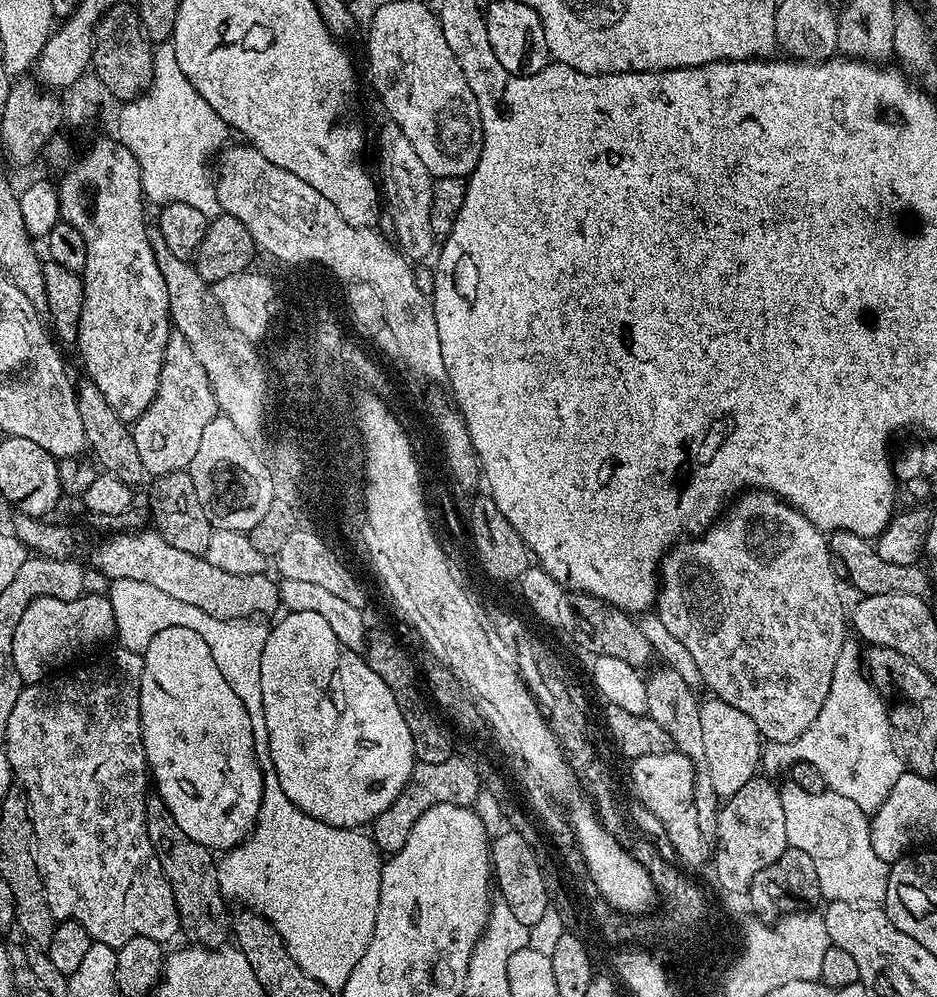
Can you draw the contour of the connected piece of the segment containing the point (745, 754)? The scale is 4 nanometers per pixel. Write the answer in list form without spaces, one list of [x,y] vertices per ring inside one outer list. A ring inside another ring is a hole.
[[[715,698],[705,699],[700,706],[704,766],[714,783],[717,796],[727,798],[757,775],[762,737],[748,715],[737,707]]]

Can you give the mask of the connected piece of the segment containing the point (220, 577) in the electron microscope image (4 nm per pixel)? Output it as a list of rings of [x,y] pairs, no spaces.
[[[120,530],[109,540],[104,540],[96,549],[92,552],[92,564],[101,572],[104,576],[109,576],[109,581],[116,581],[118,579],[133,579],[137,582],[146,582],[147,585],[154,586],[155,589],[162,590],[165,594],[170,594],[173,598],[178,598],[181,602],[186,602],[187,605],[198,606],[199,610],[202,610],[205,614],[213,615],[214,618],[220,620],[241,620],[247,621],[249,618],[262,618],[258,616],[264,616],[267,612],[272,612],[275,608],[279,609],[281,607],[280,603],[280,585],[274,579],[271,580],[271,575],[259,572],[258,574],[230,574],[227,570],[222,570],[218,566],[210,566],[210,562],[204,560],[203,555],[195,556],[194,554],[186,554],[186,550],[178,550],[178,546],[170,546],[170,542],[166,542],[166,538],[162,538],[159,532],[155,530],[149,530],[149,532],[136,532],[137,530]]]

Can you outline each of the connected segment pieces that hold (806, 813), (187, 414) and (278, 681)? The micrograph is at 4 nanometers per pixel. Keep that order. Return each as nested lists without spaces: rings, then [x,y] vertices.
[[[785,784],[780,788],[780,797],[782,811],[786,813],[788,843],[810,854],[814,870],[818,870],[821,897],[828,902],[841,900],[861,906],[879,905],[886,894],[889,865],[874,854],[869,813],[837,792],[810,793],[797,784]]]
[[[173,331],[166,342],[158,390],[148,409],[130,428],[145,473],[155,478],[188,469],[202,433],[206,431],[206,422],[217,415],[216,395],[210,386],[210,378],[206,378],[202,362],[198,362],[194,350],[190,350],[190,342],[186,342],[180,332]]]
[[[311,610],[301,612],[288,612],[277,622],[276,625],[267,629],[265,646],[261,654],[261,690],[262,690],[262,710],[265,711],[265,730],[268,738],[268,748],[275,757],[276,768],[280,771],[280,779],[284,783],[284,788],[296,800],[297,804],[304,805],[308,812],[316,813],[316,816],[324,817],[335,824],[352,824],[357,830],[371,825],[394,798],[406,786],[410,778],[412,769],[416,767],[418,761],[414,754],[414,742],[410,738],[410,726],[406,726],[406,718],[402,718],[402,710],[398,710],[398,702],[394,702],[394,694],[390,694],[390,686],[370,670],[367,660],[360,652],[351,652],[342,642],[338,642],[338,634],[330,630],[326,618],[314,614]]]

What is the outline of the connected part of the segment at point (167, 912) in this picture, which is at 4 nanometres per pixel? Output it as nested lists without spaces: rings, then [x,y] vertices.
[[[121,646],[114,648],[113,652],[106,653],[101,660],[96,660],[85,668],[76,668],[65,676],[53,675],[39,684],[21,687],[18,702],[14,702],[14,710],[10,710],[10,722],[6,726],[6,734],[2,737],[2,748],[10,758],[13,777],[28,797],[36,866],[44,882],[44,893],[50,906],[50,914],[57,922],[61,920],[78,922],[90,933],[95,943],[118,949],[126,942],[130,942],[130,938],[139,936],[161,942],[172,940],[180,932],[180,919],[174,894],[162,874],[162,866],[146,834],[146,802],[150,795],[150,773],[140,733],[140,675],[144,669],[144,658],[139,652],[132,652]]]

